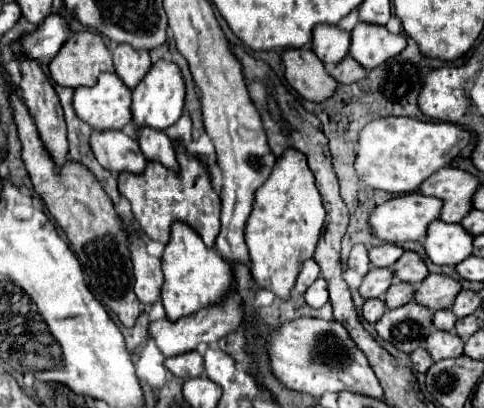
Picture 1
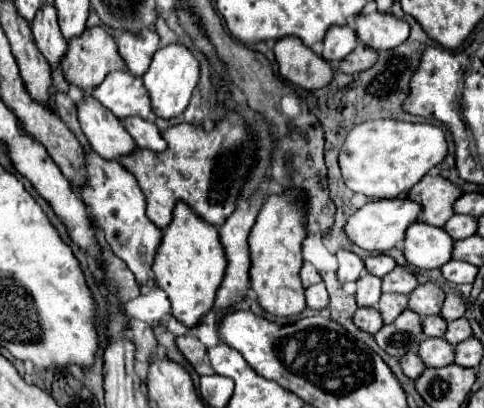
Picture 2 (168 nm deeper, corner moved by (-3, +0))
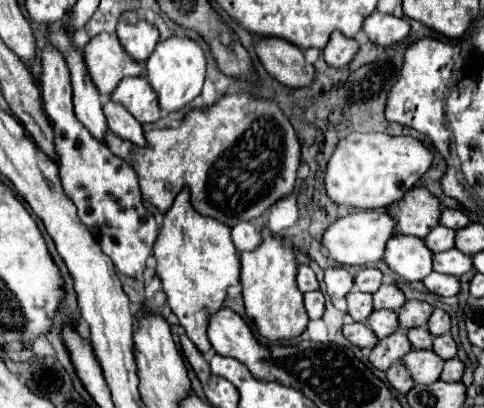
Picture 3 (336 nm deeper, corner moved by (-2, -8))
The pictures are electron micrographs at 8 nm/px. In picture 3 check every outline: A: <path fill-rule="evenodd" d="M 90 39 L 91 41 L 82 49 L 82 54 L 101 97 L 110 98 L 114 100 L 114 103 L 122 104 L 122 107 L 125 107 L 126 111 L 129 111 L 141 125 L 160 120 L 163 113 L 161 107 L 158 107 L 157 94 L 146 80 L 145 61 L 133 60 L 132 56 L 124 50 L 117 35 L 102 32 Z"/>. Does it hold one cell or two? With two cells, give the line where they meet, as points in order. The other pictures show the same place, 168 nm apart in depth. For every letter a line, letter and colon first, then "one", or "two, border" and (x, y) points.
A: two, border (144, 76), (125, 77), (113, 89), (109, 97)

